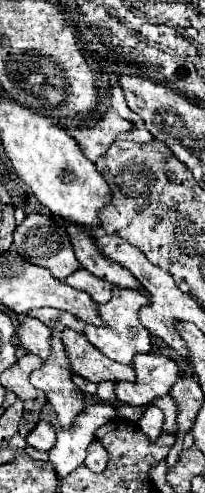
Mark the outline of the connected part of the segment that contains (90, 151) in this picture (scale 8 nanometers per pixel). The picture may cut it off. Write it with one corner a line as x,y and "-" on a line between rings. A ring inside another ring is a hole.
109,107
105,113
101,113
101,117
95,125
67,129
67,133
77,141
83,155
95,163
97,157
101,157
109,149
109,145
115,141
117,133
125,131
127,127
129,127
129,123
125,119
121,119
113,107

